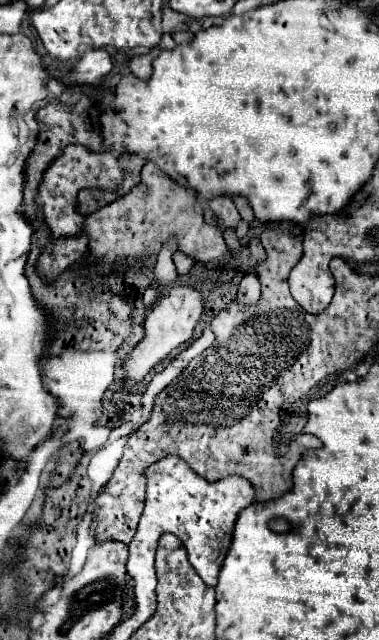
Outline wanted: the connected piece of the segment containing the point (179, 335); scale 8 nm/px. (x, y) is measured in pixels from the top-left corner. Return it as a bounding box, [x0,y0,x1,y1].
[114,286,202,412]

